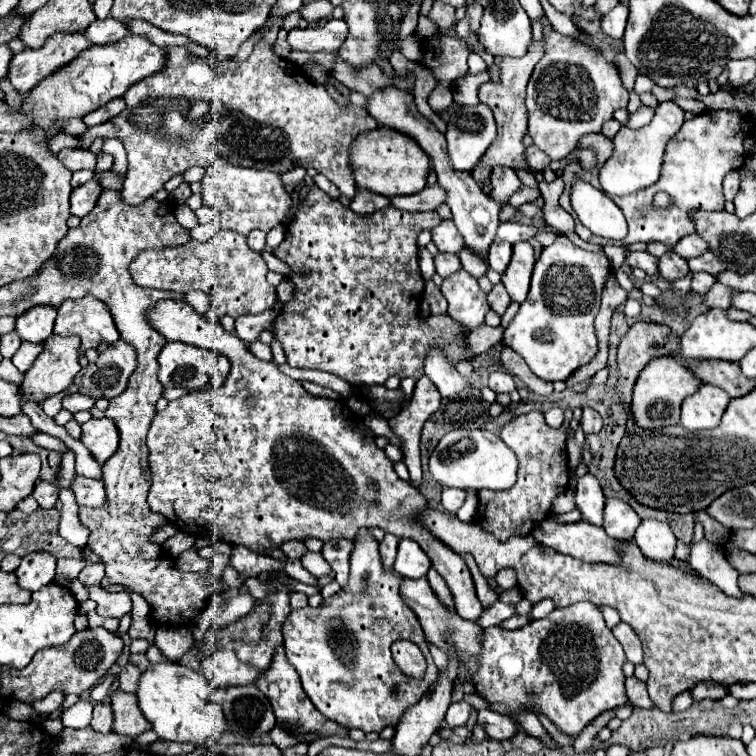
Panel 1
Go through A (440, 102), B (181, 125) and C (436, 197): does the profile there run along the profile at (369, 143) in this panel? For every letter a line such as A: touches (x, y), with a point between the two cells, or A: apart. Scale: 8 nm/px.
A: apart
B: touches (348, 155)
C: touches (409, 194)

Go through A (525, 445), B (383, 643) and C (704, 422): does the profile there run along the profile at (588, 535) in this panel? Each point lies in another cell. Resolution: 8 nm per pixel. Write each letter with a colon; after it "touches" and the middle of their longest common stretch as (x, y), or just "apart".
A: touches (540, 523)
B: apart
C: apart

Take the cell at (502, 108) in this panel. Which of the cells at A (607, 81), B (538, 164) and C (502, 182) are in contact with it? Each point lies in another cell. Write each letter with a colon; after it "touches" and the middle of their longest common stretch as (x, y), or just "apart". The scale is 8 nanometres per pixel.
A: touches (529, 80)
B: touches (525, 158)
C: touches (504, 165)

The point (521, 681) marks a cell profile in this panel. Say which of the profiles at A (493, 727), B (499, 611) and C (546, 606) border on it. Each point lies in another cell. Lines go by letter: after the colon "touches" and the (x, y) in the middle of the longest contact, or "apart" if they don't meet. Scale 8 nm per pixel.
A: touches (503, 713)
B: touches (491, 626)
C: touches (546, 615)

